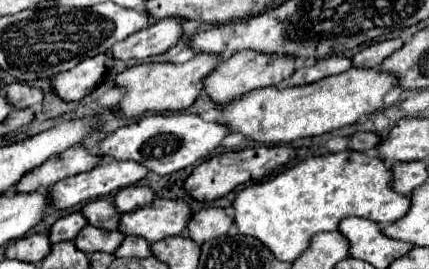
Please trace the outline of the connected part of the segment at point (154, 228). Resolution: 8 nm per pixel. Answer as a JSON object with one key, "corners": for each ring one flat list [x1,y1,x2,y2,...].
{"corners":[[156,199,154,205,144,205,140,209,122,213,118,229,124,235,140,235,148,243,156,243,172,235,182,235,190,217,192,213,186,201]]}

